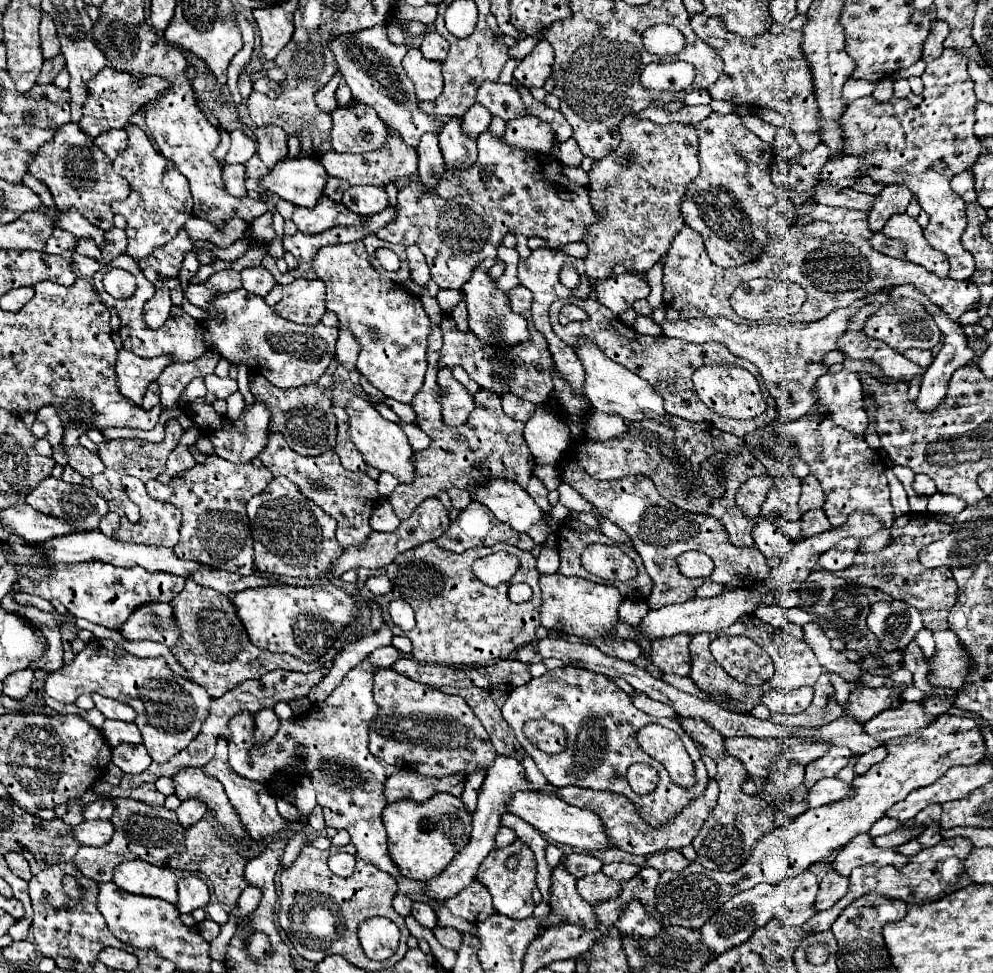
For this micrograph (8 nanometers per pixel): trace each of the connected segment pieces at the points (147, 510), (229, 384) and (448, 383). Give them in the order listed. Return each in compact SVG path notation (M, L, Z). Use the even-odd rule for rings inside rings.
M123 477L121 479L129 499L135 499L137 507L141 507L141 521L139 523L129 523L127 517L121 517L120 527L115 531L115 539L119 541L133 541L137 544L164 546L166 548L173 548L179 541L179 530L181 527L182 514L177 507L173 507L171 503L163 503L163 501L155 501L147 495L145 485L141 479L135 477Z
M209 375L205 377L205 385L207 385L207 391L217 395L217 399L227 399L231 393L237 391L237 381L231 377L221 379L217 375Z
M439 369L437 383L447 389L447 407L443 409L445 425L463 425L469 419L469 413L475 409L473 395L451 375L451 369Z

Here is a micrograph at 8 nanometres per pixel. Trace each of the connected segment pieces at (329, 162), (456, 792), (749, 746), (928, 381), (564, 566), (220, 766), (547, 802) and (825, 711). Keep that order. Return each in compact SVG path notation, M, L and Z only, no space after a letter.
M389 133L389 149L377 149L363 155L339 155L339 153L325 153L317 157L319 163L325 163L325 171L331 177L341 177L349 181L351 185L375 185L375 187L387 187L389 183L397 183L403 177L415 175L417 171L417 151L409 149L407 145L401 145L393 133Z
M395 771L385 783L385 797L387 801L427 801L435 793L449 793L453 797L461 797L463 789L465 775L461 773L451 773L447 777L423 777L409 771Z
M737 737L737 739L727 739L725 749L727 753L737 755L737 759L743 761L751 777L765 777L765 769L769 769L773 755L777 755L783 749L783 741Z
M899 285L899 287L895 287L893 293L889 295L889 301L899 301L899 299L905 299L905 297L909 297L909 299L919 299L919 301L925 305L925 309L929 309L929 313L933 313L933 319L937 321L937 325L939 325L939 329L941 329L941 333L943 333L943 347L941 347L941 351L935 355L931 367L925 371L925 375L923 375L923 385L921 385L919 399L917 399L917 405L919 405L921 411L931 411L933 407L937 407L937 403L941 403L941 397L945 397L945 391L947 391L947 385L949 385L951 375L953 375L957 369L973 363L975 353L973 353L973 349L967 345L967 337L965 337L961 325L955 323L955 321L951 321L945 311L941 311L933 301L929 301L925 295L921 295L913 285Z
M565 519L557 527L557 547L559 547L559 557L561 557L561 567L559 571L563 575L579 575L587 579L587 571L583 569L579 557L581 549L589 543L609 543L613 545L615 541L605 537L601 531L579 523L575 519Z
M225 739L217 741L217 753L215 753L215 757L203 767L203 771L205 771L207 777L213 777L213 779L217 779L217 781L223 785L225 793L229 795L233 807L237 809L237 813L239 813L239 817L241 817L243 825L247 827L247 833L251 835L253 841L263 841L267 835L275 835L275 833L279 833L279 831L287 831L287 829L289 829L291 821L289 821L289 819L283 819L283 817L279 815L279 811L277 811L277 807L275 807L275 797L269 793L269 789L267 789L265 785L261 785L261 783L255 783L255 781L237 777L237 775L229 769L229 765L227 765L227 743L225 743Z
M517 791L511 801L507 803L509 813L521 817L529 825L533 825L537 831L545 833L547 839L555 843L565 843L573 847L583 847L589 851L595 849L609 849L605 829L601 825L601 819L595 813L589 813L587 809L575 809L571 805L565 805L565 801L557 799L555 795L545 795L537 791Z
M821 675L817 685L815 685L815 697L813 703L805 709L805 713L801 715L771 715L771 721L775 725L783 725L785 729L795 729L795 727L821 727L827 725L835 719L839 719L843 713L841 705L835 699L835 689L831 685L829 675Z

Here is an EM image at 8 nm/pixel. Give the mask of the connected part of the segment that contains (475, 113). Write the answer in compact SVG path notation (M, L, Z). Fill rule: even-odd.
M475 103L465 115L463 115L463 133L467 133L471 139L477 139L483 131L489 129L493 115L481 105Z

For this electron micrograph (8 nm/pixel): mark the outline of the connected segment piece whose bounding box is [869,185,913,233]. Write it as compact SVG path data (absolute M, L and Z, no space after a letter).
M887 185L873 203L873 209L869 211L869 223L873 233L881 231L883 225L887 223L887 219L895 213L905 213L909 201L911 201L911 193L905 185Z

